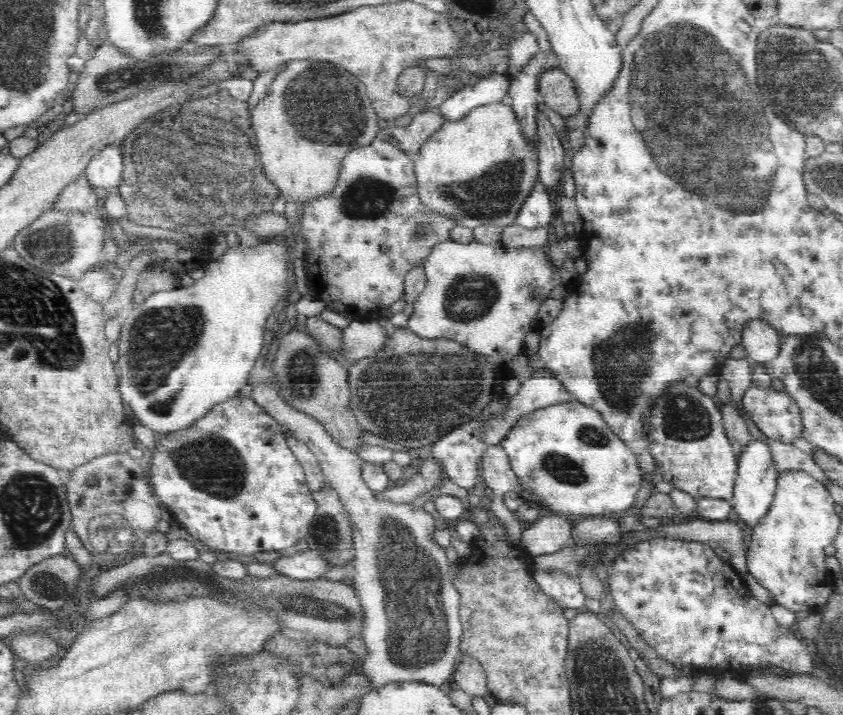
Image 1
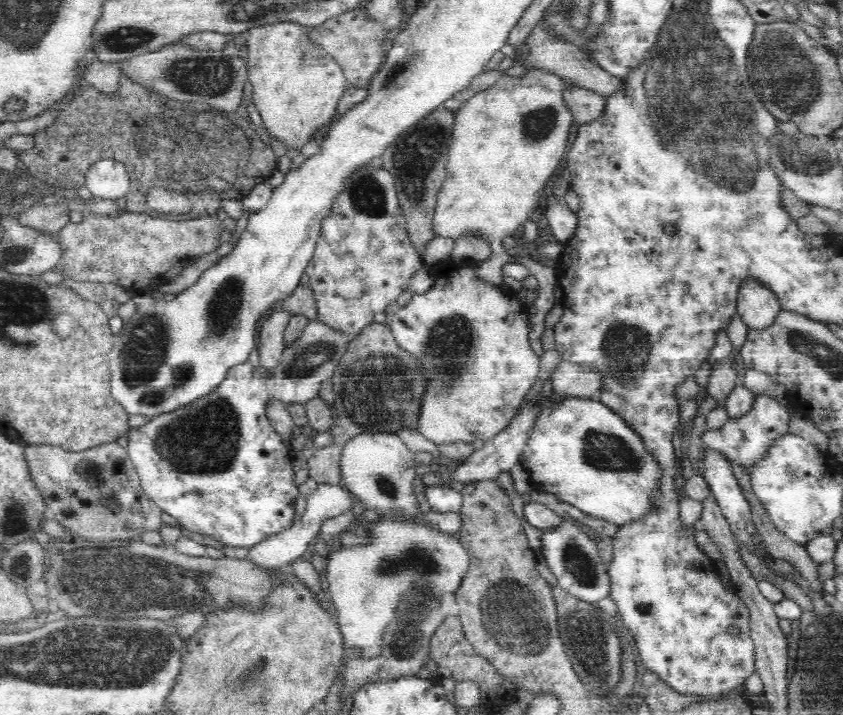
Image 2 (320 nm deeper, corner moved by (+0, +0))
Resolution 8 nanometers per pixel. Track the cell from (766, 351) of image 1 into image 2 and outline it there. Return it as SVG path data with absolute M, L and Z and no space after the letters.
M748 281L738 293L737 314L750 331L765 331L782 312L778 299L764 285Z

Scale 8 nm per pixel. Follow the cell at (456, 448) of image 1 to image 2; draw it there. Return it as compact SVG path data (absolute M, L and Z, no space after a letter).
M449 255L448 262L444 260L444 264L440 264L440 268L446 272L446 278L434 278L434 284L430 290L424 294L415 294L411 301L397 311L393 317L388 318L387 324L393 330L394 339L402 349L410 352L414 357L422 359L424 365L424 375L430 378L430 388L425 394L424 406L422 406L422 416L418 422L417 431L422 434L426 440L434 443L438 448L453 444L472 444L476 440L485 442L493 439L497 434L500 434L506 427L511 424L511 421L518 415L517 408L524 402L524 396L530 391L532 386L537 382L536 378L539 374L539 358L535 355L530 346L530 312L528 304L522 302L512 302L512 292L505 285L490 284L486 280L482 280L476 272L476 265L472 266L464 257Z

